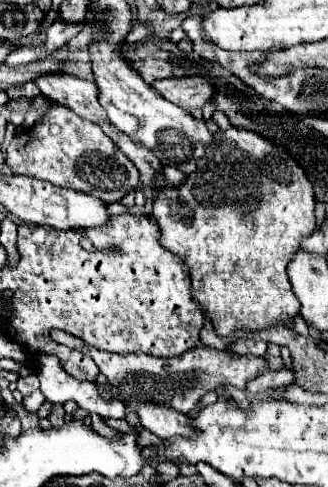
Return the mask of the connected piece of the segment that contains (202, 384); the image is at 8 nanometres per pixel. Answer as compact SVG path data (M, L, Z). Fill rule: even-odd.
M83 345L81 351L89 355L99 371L107 377L111 393L115 399L123 401L125 407L131 407L133 411L139 409L139 405L155 403L155 405L167 405L181 413L193 411L197 401L209 393L215 391L217 385L235 385L239 389L245 389L249 377L257 377L257 371L265 367L263 357L255 355L237 355L233 351L217 351L213 347L197 345L189 351L185 351L181 357L173 359L159 359L155 361L153 355L145 353L129 353L129 355L115 355L107 351L99 351L93 347Z

